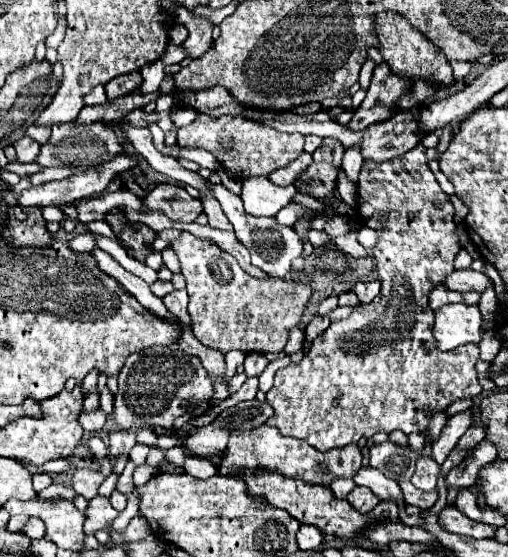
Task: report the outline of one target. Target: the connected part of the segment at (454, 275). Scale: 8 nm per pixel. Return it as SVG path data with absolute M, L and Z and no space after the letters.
M464 269L464 271L452 271L444 285L452 291L460 291L460 293L466 293L466 291L476 291L476 293L484 293L492 281L488 279L488 275L484 273L478 273L474 269Z

